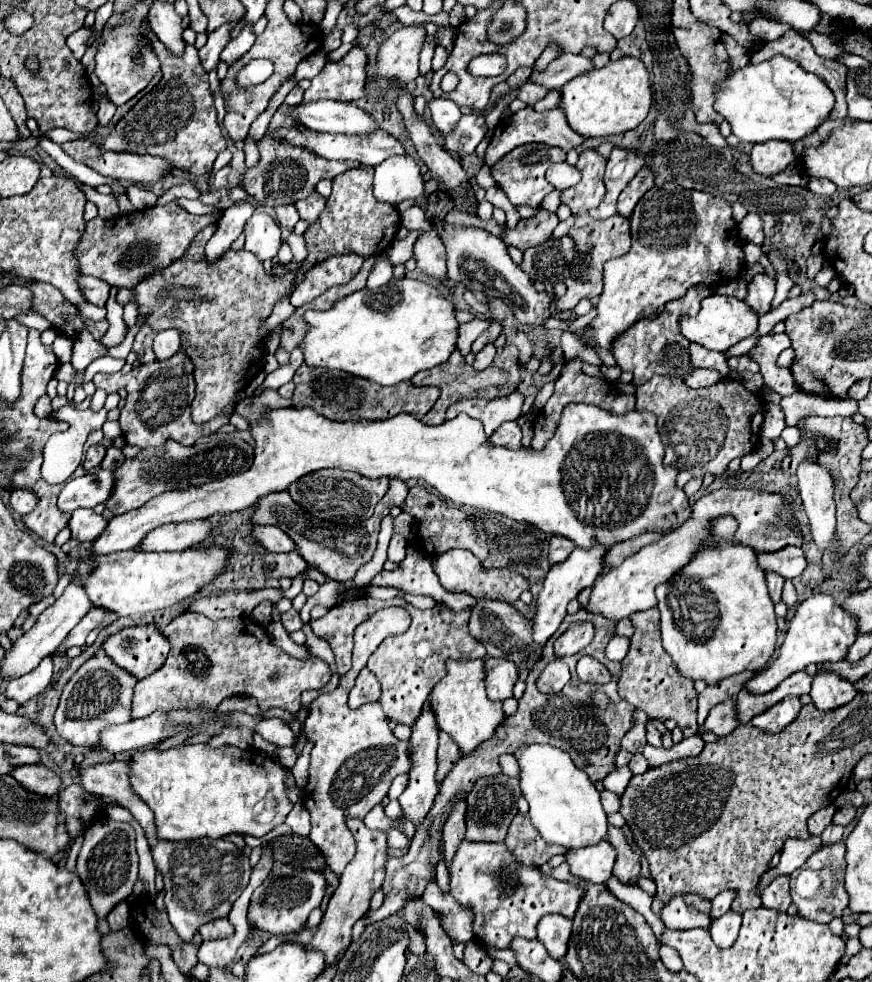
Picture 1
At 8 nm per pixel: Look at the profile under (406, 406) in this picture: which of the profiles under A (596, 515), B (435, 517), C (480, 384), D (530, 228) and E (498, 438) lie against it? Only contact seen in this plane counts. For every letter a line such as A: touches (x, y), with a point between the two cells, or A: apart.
A: touches (354, 420)
B: apart
C: touches (427, 385)
D: apart
E: apart

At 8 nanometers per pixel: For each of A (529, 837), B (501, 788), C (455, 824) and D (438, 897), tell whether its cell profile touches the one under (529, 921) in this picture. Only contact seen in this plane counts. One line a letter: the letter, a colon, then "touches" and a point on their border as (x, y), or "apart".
A: touches (516, 858)
B: touches (482, 842)
C: touches (455, 852)
D: touches (469, 910)

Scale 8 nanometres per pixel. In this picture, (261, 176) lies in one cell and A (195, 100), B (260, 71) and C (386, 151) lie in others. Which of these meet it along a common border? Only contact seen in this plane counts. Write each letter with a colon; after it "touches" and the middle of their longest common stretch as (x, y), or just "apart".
A: apart
B: apart
C: touches (306, 146)

